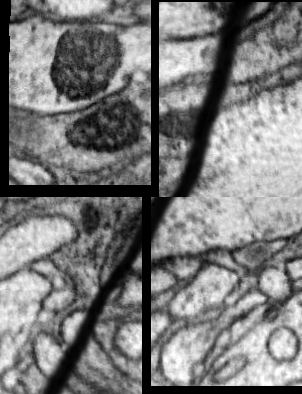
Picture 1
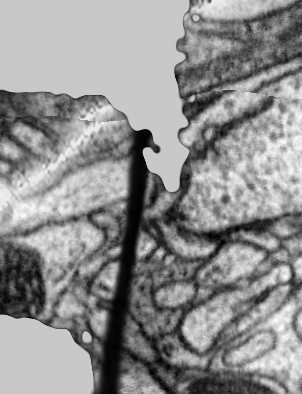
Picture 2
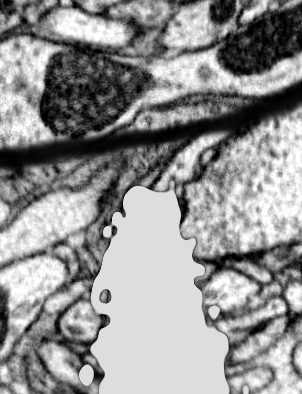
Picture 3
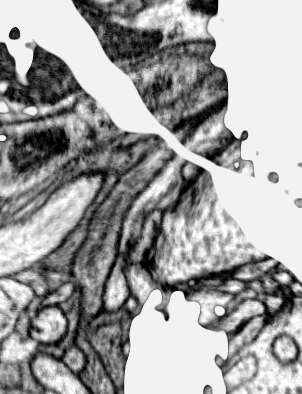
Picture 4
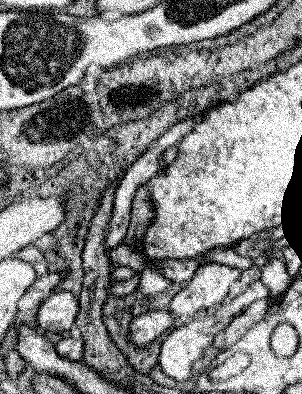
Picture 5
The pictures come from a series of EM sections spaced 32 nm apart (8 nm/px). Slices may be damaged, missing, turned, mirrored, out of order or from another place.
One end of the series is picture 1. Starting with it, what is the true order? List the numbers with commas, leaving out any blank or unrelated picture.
1, 5, 3, 2, 4

